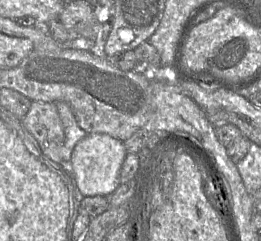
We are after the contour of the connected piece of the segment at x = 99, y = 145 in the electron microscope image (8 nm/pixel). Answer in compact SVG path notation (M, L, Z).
M87 134L74 147L69 163L70 174L80 194L110 196L118 188L119 174L127 155L123 141L107 134Z

